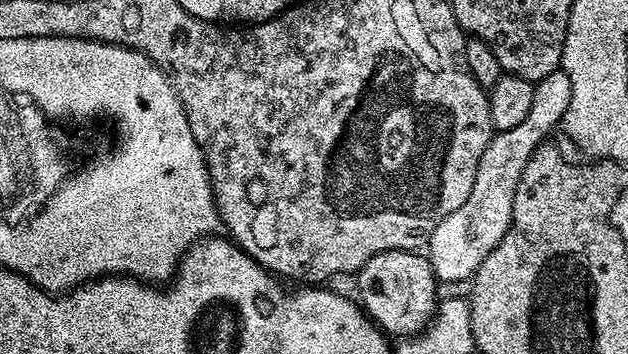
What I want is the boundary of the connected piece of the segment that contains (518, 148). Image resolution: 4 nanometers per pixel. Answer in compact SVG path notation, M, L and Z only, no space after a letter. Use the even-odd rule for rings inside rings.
M559 68L535 81L532 107L528 110L524 122L513 130L497 132L491 137L480 156L476 179L467 201L442 219L427 240L426 257L434 275L441 283L471 279L480 262L507 233L511 224L512 202L515 200L520 174L523 173L524 166L531 160L535 150L549 137L547 135L551 130L557 129L571 100L572 82L569 81L568 74Z

